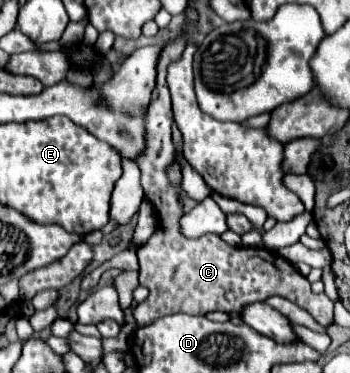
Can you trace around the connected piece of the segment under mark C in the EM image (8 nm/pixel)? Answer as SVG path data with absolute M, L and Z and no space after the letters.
M177 39L173 43L169 43L167 47L163 47L161 51L161 59L157 63L157 91L159 91L159 99L149 103L147 109L147 123L145 123L145 149L141 151L141 155L137 157L139 169L141 169L141 185L145 189L145 193L149 195L155 211L157 211L157 219L159 219L159 227L157 231L149 237L147 243L143 243L137 249L137 257L139 257L139 283L143 287L149 289L149 297L139 303L135 307L135 319L139 325L147 325L163 315L173 315L173 313L187 313L187 315L205 315L207 311L227 311L227 313L237 313L243 305L255 303L255 301L265 301L273 295L279 295L283 299L289 299L291 303L299 305L301 309L305 309L317 323L321 323L323 327L333 325L333 301L325 295L325 293L313 293L309 281L285 259L279 257L279 253L269 251L269 249L257 249L257 247L229 247L225 241L221 241L219 235L203 235L201 239L185 239L179 233L179 219L183 215L181 211L181 203L179 203L179 189L171 187L167 177L165 177L165 167L169 163L173 163L173 143L171 143L171 129L173 129L173 109L171 109L171 95L169 95L169 87L167 87L167 67L173 61L181 59L181 53L185 49L185 39Z

